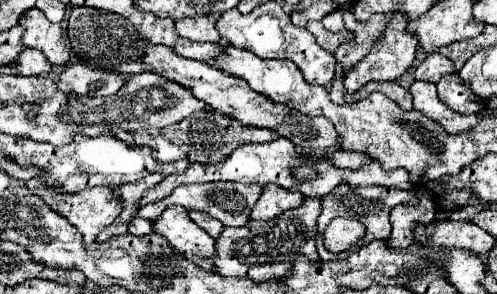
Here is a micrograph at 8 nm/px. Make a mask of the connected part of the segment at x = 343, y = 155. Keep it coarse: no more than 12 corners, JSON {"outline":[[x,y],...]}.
{"outline":[[327,152],[333,166],[357,170],[373,160],[369,154]]}

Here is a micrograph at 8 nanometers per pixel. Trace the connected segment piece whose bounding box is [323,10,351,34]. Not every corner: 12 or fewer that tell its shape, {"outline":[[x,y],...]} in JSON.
{"outline":[[333,10],[323,18],[327,30],[351,32],[343,24],[341,10]]}

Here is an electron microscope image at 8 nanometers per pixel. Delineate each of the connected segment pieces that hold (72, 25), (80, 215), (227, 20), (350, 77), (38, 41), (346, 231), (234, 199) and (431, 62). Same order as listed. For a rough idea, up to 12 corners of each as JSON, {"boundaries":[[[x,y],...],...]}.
{"boundaries":[[[77,6],[67,34],[89,66],[155,72],[241,124],[295,146],[341,148],[303,116],[245,80],[143,40],[119,14]],[[39,178],[27,188],[95,242],[123,210],[117,190],[57,194]],[[281,4],[237,8],[215,28],[261,58],[291,60],[309,84],[327,86],[336,60],[291,24]],[[407,16],[343,80],[349,94],[369,82],[397,80],[415,60]],[[37,8],[19,24],[21,42],[41,50],[53,66],[65,66],[69,50],[61,26]],[[335,218],[323,232],[329,252],[345,252],[365,236],[355,218]],[[183,184],[137,214],[169,206],[201,210],[223,226],[245,226],[265,186]],[[439,52],[429,54],[415,70],[417,80],[437,84],[455,72],[453,62]]]}

